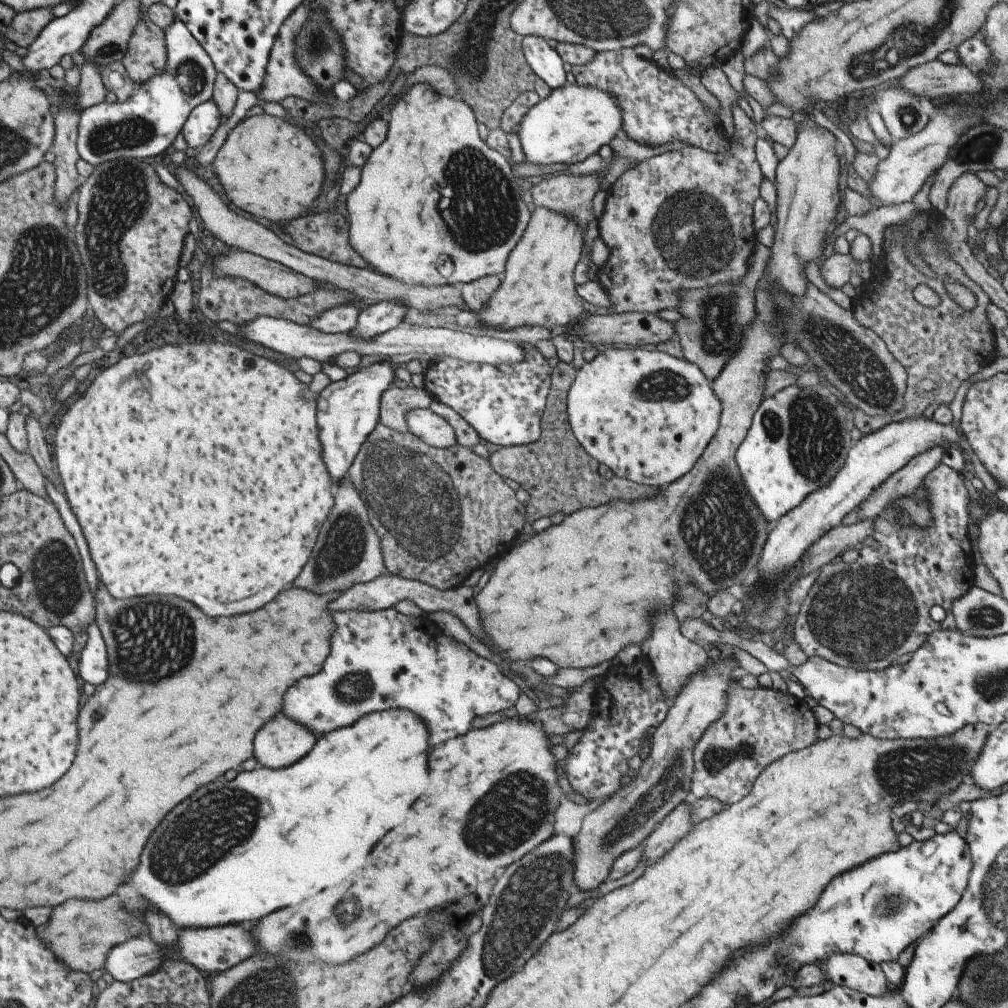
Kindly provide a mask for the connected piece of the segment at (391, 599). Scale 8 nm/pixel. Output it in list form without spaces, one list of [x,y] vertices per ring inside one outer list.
[[[397,575],[377,576],[375,580],[354,584],[347,590],[344,590],[339,596],[335,597],[335,600],[331,600],[327,604],[327,610],[331,613],[337,610],[379,610],[389,608],[389,606],[394,607],[399,600],[411,600],[415,606],[418,606],[424,612],[424,615],[435,612],[436,610],[453,614],[459,622],[463,622],[467,626],[467,630],[471,634],[475,634],[477,638],[483,638],[483,634],[479,630],[477,610],[475,610],[475,604],[473,604],[475,598],[473,598],[472,589],[462,584],[455,588],[439,590],[428,584],[423,584],[416,580],[404,579]]]

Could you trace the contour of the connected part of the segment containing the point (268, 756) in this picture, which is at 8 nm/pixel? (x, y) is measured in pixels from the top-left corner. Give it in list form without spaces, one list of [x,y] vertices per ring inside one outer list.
[[[273,718],[253,738],[253,756],[261,766],[291,766],[315,746],[318,735],[305,726],[285,718]]]

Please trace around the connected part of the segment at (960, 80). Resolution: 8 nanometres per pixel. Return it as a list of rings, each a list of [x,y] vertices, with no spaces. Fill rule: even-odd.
[[[933,59],[921,65],[907,69],[898,79],[899,88],[903,88],[915,98],[941,100],[957,94],[979,94],[983,92],[983,82],[978,72],[962,64],[947,65]]]

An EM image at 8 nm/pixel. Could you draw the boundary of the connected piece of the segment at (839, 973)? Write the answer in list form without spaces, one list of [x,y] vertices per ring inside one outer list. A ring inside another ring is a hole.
[[[853,953],[828,955],[823,961],[823,969],[827,980],[833,984],[864,995],[881,996],[887,988],[887,980],[879,964]]]

